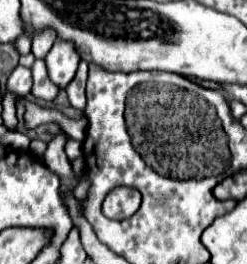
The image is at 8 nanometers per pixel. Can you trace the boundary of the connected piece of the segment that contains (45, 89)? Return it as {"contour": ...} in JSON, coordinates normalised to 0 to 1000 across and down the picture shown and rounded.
{"contour":[[[142,227],[126,265],[134,265],[134,341],[126,341],[126,356],[150,364],[150,371],[174,371],[174,379],[223,379],[223,364],[239,356],[247,333],[206,318],[206,303],[190,288],[182,227]]]}

